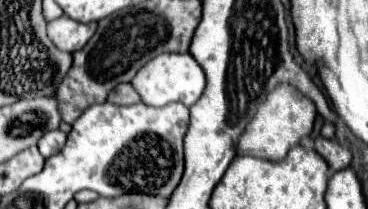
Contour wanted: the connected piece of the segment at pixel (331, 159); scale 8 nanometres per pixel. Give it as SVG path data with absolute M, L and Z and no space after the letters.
M316 138L316 146L314 150L326 160L326 164L330 166L332 172L338 172L338 170L344 170L350 166L352 162L352 152L344 146L340 146L338 142L332 142L332 140L326 140L326 138Z

